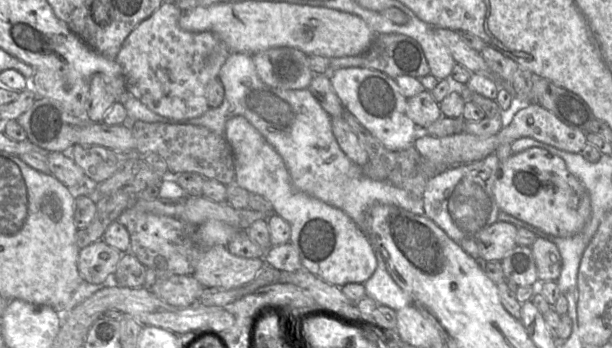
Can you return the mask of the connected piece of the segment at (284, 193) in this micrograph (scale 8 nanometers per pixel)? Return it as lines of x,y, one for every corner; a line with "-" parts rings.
245,117
230,118
225,125
224,137
234,157
234,181
249,193
258,194
267,199
273,206
273,212
289,223
291,227
290,243
298,251
304,270
339,288
349,283
364,284
370,279
377,268
377,258
375,246
363,229
342,210
298,191
292,183
282,157

